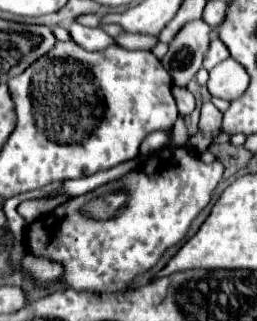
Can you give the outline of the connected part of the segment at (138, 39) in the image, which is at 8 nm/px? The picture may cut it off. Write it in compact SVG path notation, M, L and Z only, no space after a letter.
M122 33L120 37L116 37L116 43L124 49L144 49L150 51L154 49L152 45L158 43L158 37L152 35L144 35L144 33Z

